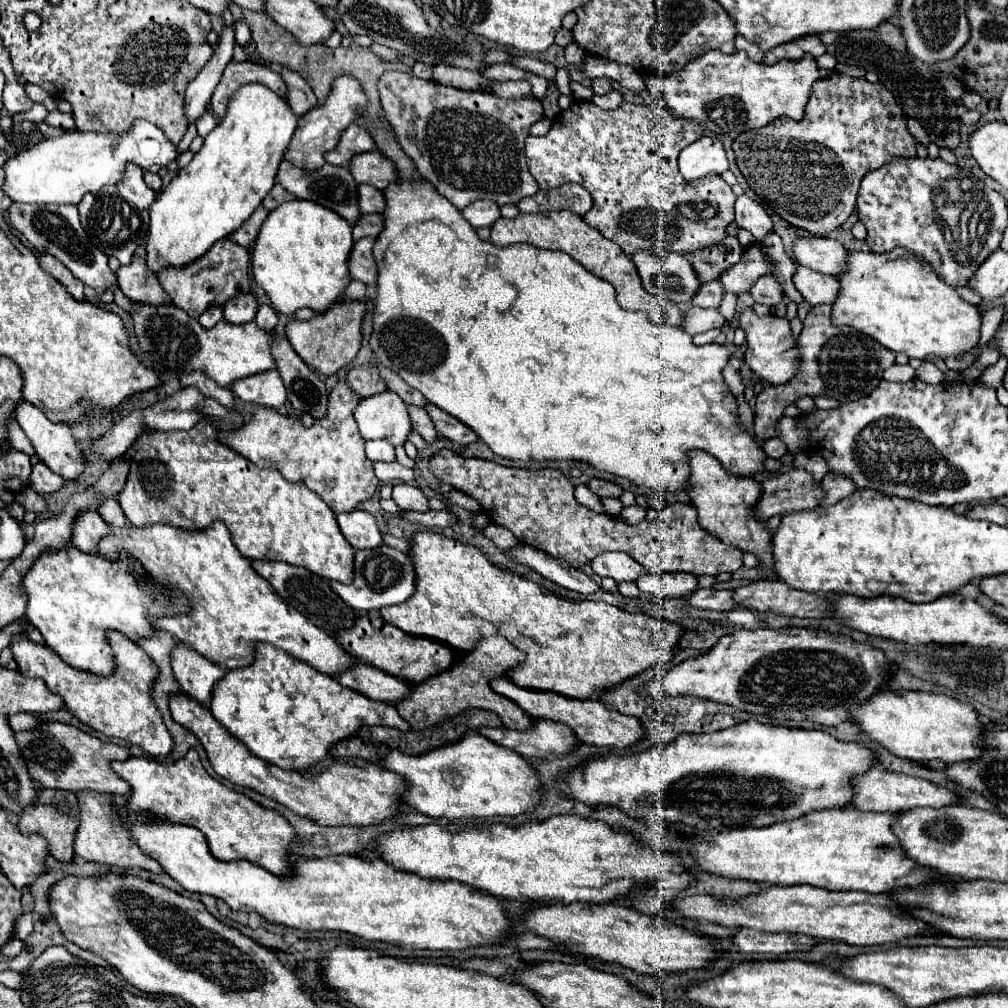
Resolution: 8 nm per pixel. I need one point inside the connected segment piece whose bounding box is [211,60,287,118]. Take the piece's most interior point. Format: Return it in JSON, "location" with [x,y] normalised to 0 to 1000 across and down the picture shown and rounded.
{"location":[234,73]}

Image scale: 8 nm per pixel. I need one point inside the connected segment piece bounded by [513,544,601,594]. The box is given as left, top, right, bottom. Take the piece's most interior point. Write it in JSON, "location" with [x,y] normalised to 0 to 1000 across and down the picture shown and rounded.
{"location":[549,564]}

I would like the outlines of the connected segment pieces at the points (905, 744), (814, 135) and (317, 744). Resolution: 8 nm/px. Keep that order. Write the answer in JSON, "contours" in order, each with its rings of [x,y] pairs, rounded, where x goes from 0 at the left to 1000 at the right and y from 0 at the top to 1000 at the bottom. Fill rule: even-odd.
{"contours":[[[[874,685],[856,700],[848,700],[844,710],[864,734],[892,752],[947,758],[967,754],[975,746],[973,728],[977,720],[971,716],[971,708],[961,696],[951,696],[938,688]]],[[[824,73],[822,77],[816,77],[816,79],[811,79],[807,83],[807,89],[805,89],[805,99],[801,103],[801,109],[799,109],[799,117],[789,121],[785,117],[771,117],[767,119],[765,123],[761,123],[759,127],[753,127],[753,129],[745,129],[745,131],[739,131],[737,135],[733,135],[729,141],[727,141],[727,149],[729,149],[729,157],[731,157],[731,165],[735,169],[735,173],[739,175],[743,187],[769,210],[773,212],[779,220],[783,220],[785,224],[791,224],[791,226],[797,226],[805,232],[811,232],[811,234],[820,234],[822,230],[826,230],[830,224],[834,224],[842,214],[844,210],[848,208],[848,196],[850,196],[850,188],[852,188],[852,183],[856,179],[856,175],[862,171],[862,169],[870,169],[874,165],[878,165],[884,157],[906,157],[910,155],[910,141],[908,137],[900,131],[900,123],[898,123],[898,113],[896,109],[890,105],[888,97],[882,93],[882,89],[874,83],[864,83],[860,81],[858,77],[846,77],[846,75],[840,75],[840,73]]],[[[255,639],[253,659],[245,663],[227,665],[219,677],[215,677],[209,692],[209,708],[235,732],[239,734],[253,750],[291,766],[309,764],[316,758],[328,744],[330,738],[348,732],[358,720],[388,720],[394,724],[406,724],[404,714],[396,710],[392,700],[372,696],[360,688],[338,681],[330,671],[320,669],[305,657],[291,653],[283,645],[277,645],[269,639]]]]}

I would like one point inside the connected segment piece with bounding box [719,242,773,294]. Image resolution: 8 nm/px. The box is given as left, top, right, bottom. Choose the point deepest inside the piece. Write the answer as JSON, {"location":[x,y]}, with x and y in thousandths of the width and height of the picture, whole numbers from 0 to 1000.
{"location":[748,262]}

